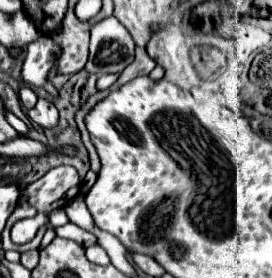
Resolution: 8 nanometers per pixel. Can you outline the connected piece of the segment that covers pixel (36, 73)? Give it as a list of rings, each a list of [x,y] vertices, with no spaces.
[[[41,36],[41,40],[35,40],[27,46],[25,60],[23,60],[23,82],[35,88],[43,88],[54,97],[58,96],[58,91],[49,82],[49,72],[55,68],[55,60],[61,56],[61,46],[49,38]]]

